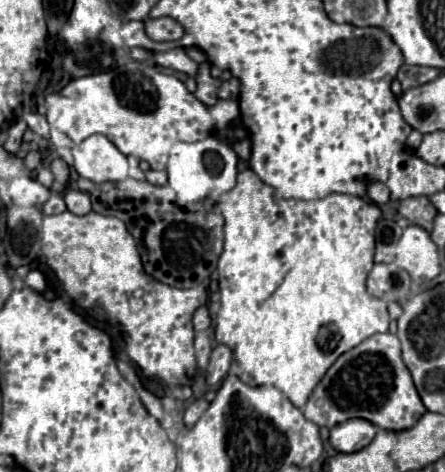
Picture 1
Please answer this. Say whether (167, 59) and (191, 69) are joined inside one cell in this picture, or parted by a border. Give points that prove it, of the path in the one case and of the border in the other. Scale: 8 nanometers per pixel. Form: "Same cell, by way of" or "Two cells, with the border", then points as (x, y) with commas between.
Same cell, by way of (179, 61)

